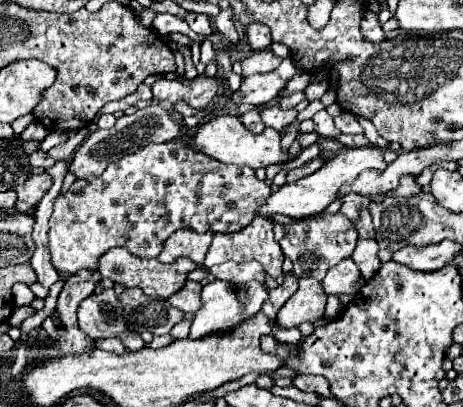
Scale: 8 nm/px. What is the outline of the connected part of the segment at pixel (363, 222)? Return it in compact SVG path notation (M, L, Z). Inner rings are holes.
M362 209L360 211L356 229L359 238L375 239L375 229L368 209Z

